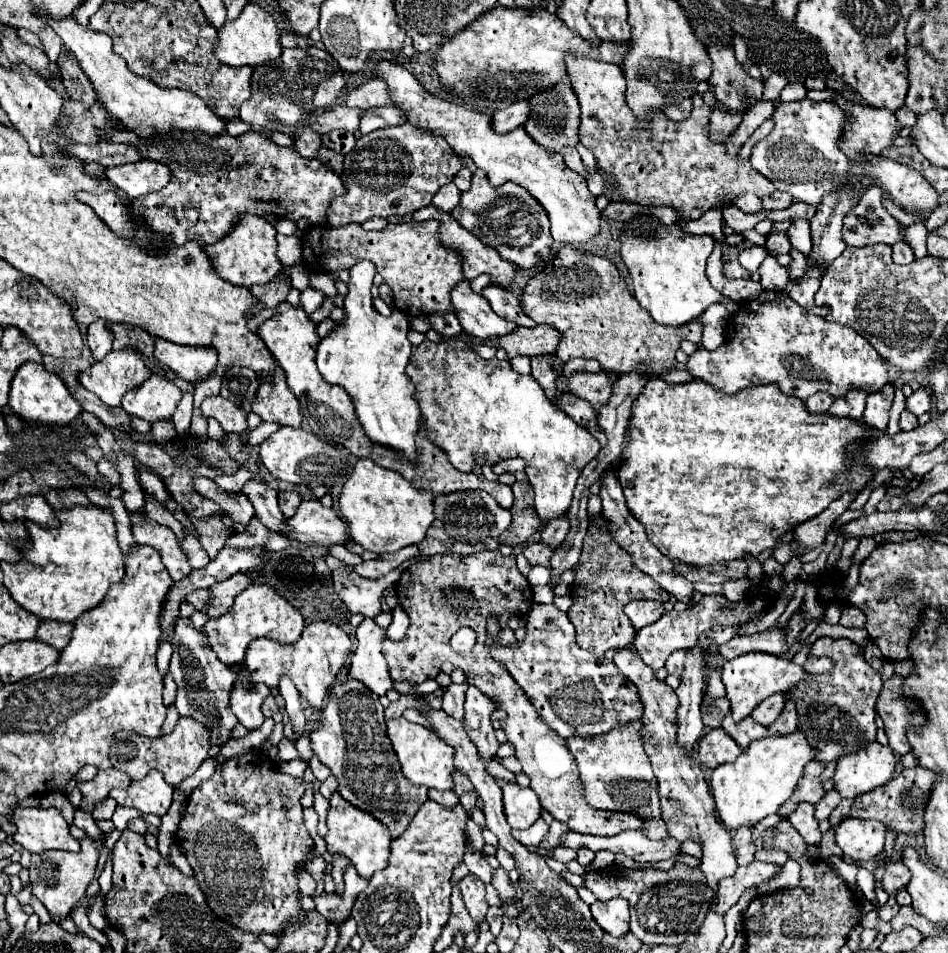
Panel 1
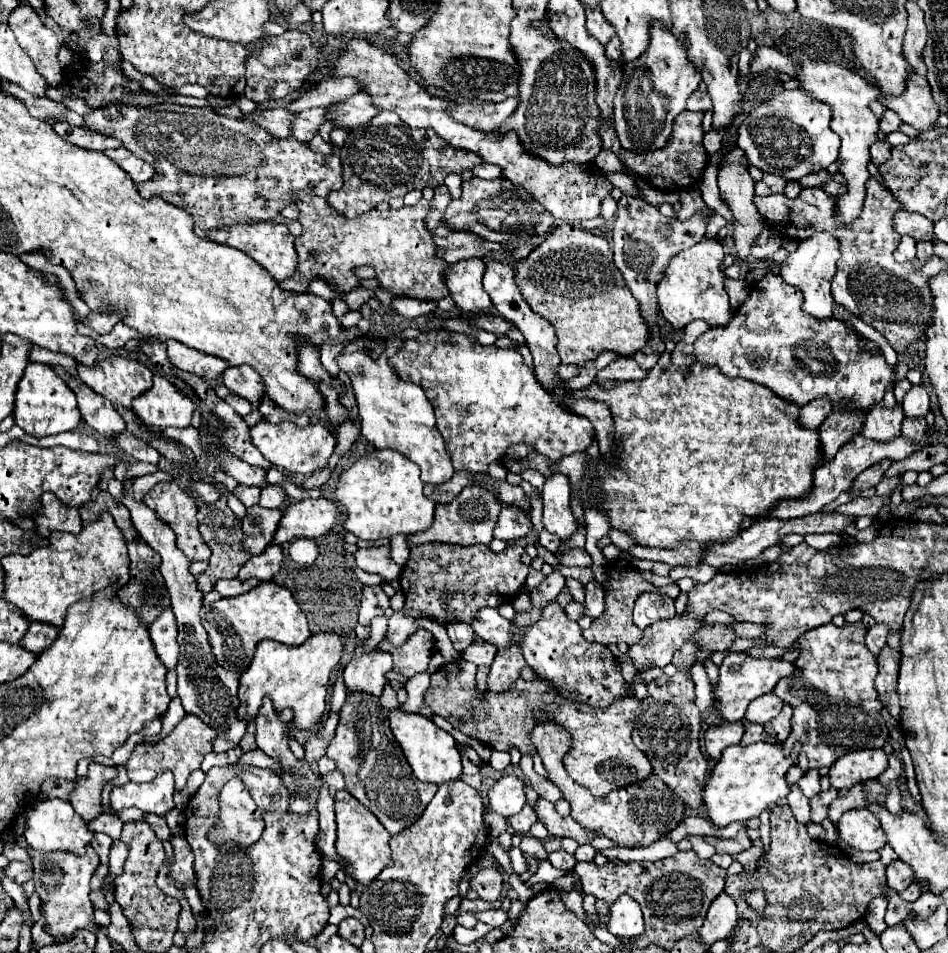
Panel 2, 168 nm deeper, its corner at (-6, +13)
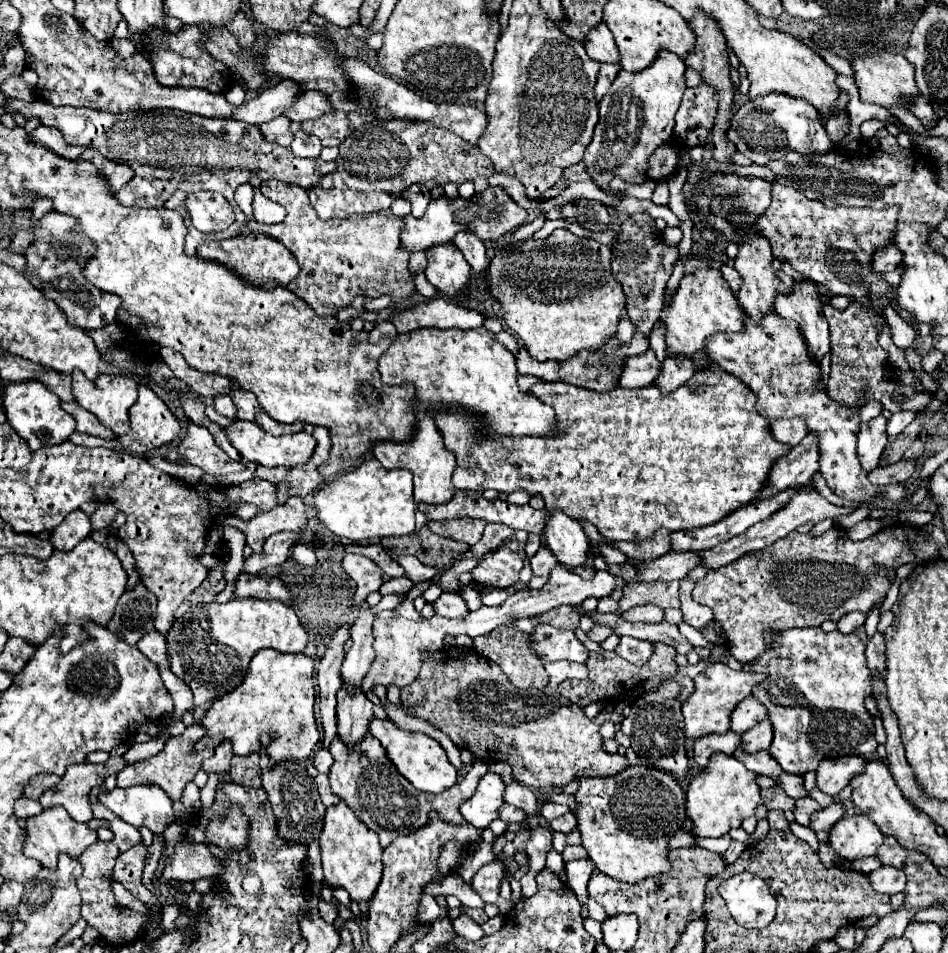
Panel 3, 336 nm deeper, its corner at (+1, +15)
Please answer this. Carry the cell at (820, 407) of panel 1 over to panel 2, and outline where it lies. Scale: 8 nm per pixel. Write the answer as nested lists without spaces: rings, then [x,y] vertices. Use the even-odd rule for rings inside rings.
[[[821,396],[821,398],[815,398],[811,402],[807,402],[805,406],[801,406],[801,414],[799,414],[799,424],[801,426],[811,426],[813,430],[817,430],[823,420],[827,418],[827,414],[833,410],[833,404],[831,404],[831,398],[827,396]]]

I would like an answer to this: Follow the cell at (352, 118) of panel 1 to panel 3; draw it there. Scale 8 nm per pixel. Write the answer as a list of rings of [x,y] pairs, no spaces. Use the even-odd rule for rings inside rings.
[[[278,116],[272,122],[260,124],[258,130],[260,130],[260,134],[264,136],[266,142],[274,142],[274,144],[280,144],[280,146],[290,146],[292,132],[288,130],[288,126],[290,126],[290,120],[284,120],[284,116]]]

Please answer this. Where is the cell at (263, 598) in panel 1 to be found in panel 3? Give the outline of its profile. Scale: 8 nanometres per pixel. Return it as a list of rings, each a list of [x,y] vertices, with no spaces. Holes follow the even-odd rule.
[[[242,598],[226,604],[190,606],[186,614],[174,620],[166,634],[170,670],[188,682],[194,692],[194,706],[212,702],[242,684],[252,656],[260,648],[300,654],[306,650],[308,636],[296,612],[276,600]]]

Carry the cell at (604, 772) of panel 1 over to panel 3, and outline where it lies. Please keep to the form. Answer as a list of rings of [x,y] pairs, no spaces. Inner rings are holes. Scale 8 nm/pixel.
[[[442,648],[434,654],[428,654],[422,662],[418,678],[400,690],[400,704],[404,710],[410,710],[412,716],[418,716],[432,726],[440,728],[444,734],[452,738],[458,748],[468,750],[478,760],[500,760],[512,766],[512,776],[516,782],[528,788],[560,788],[572,782],[578,776],[614,776],[628,766],[628,758],[620,754],[606,754],[602,750],[602,736],[598,728],[604,720],[612,720],[614,724],[622,720],[620,712],[600,712],[594,720],[588,720],[580,706],[562,698],[556,690],[556,684],[548,684],[542,690],[528,688],[518,690],[504,676],[500,666],[492,664],[492,660],[476,654],[472,648]]]

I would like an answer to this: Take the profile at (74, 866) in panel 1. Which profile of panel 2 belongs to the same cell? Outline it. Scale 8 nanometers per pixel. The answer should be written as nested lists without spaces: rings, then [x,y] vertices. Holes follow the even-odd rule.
[[[31,850],[33,860],[33,880],[35,880],[35,892],[41,898],[41,912],[45,916],[45,926],[49,928],[51,936],[71,936],[77,928],[89,928],[95,930],[93,924],[93,904],[89,900],[89,882],[99,866],[99,856],[87,854],[71,854],[71,852],[41,852]]]

